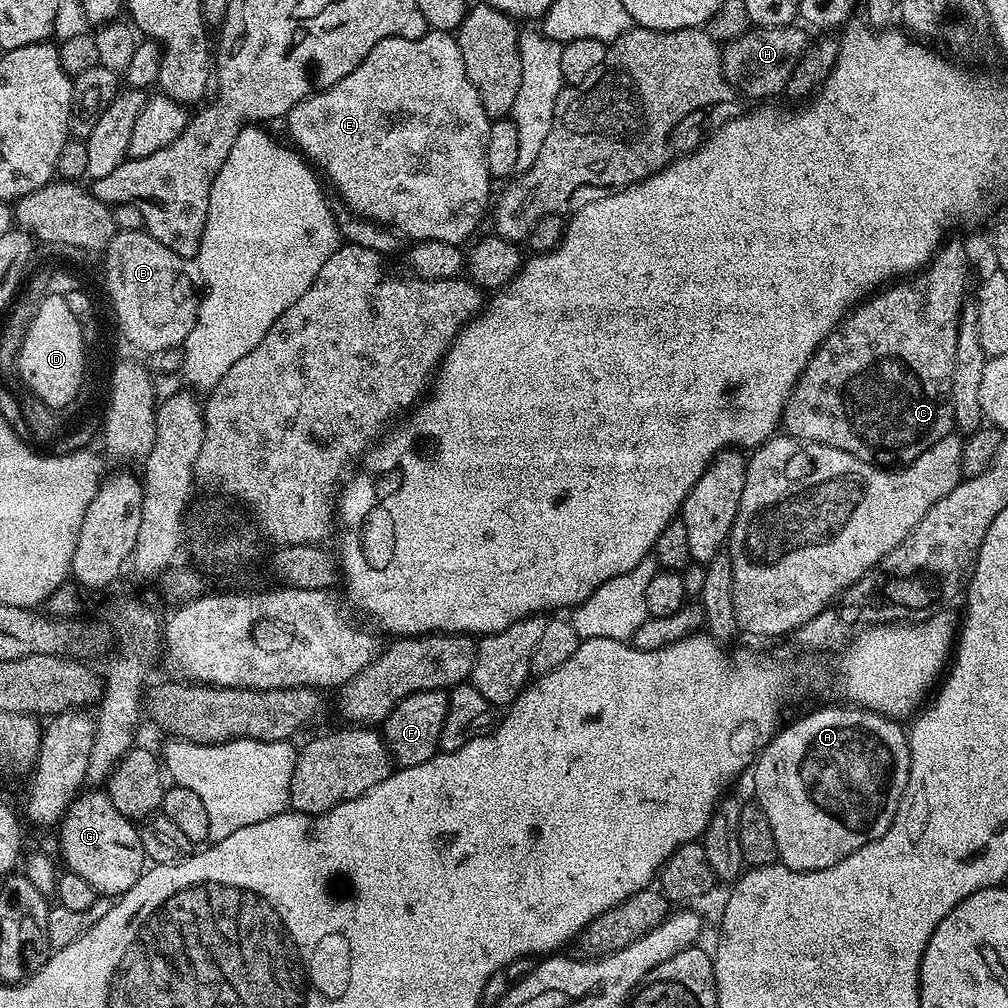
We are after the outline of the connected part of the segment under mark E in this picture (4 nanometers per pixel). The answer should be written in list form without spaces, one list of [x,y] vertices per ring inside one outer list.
[[[430,30],[417,40],[397,36],[386,38],[378,42],[378,46],[374,46],[374,50],[366,54],[364,61],[353,72],[346,74],[346,78],[342,78],[342,82],[329,84],[320,91],[324,92],[313,91],[291,108],[286,117],[288,132],[292,135],[291,143],[323,173],[326,180],[328,175],[329,182],[336,187],[335,195],[347,204],[349,212],[365,220],[372,220],[376,224],[384,224],[387,228],[395,228],[401,236],[412,242],[433,240],[463,245],[464,240],[471,241],[477,235],[476,227],[479,226],[484,211],[487,208],[489,211],[488,195],[491,194],[494,184],[494,177],[488,173],[486,166],[490,118],[482,106],[482,98],[478,98],[478,90],[474,90],[474,82],[470,82],[466,74],[466,62],[462,62],[462,50],[458,50],[458,42],[453,33]]]

